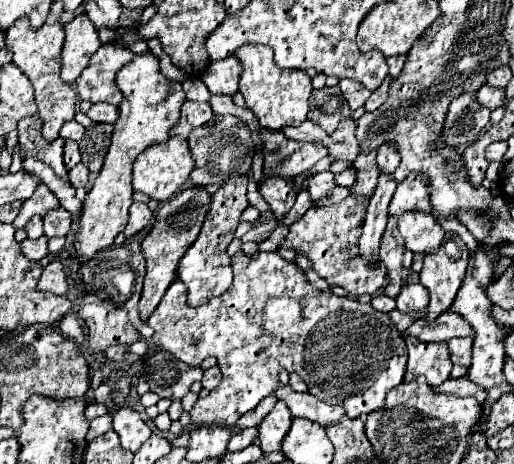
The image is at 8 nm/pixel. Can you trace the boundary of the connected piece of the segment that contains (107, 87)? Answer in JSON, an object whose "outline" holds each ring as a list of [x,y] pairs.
{"outline":[[[117,41],[101,45],[75,83],[79,99],[87,99],[91,103],[105,101],[111,105],[119,105],[121,93],[115,85],[115,75],[133,57],[135,53],[131,53],[127,45],[121,45]]]}

